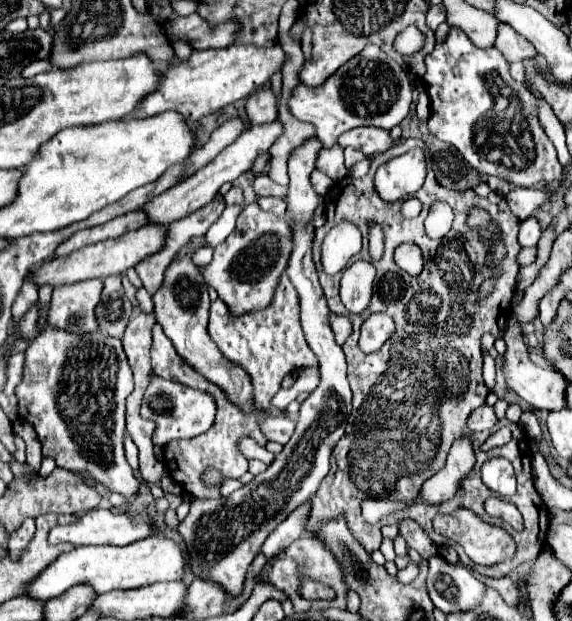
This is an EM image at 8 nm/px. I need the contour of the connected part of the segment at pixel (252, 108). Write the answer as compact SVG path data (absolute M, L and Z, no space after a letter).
M270 89L252 93L246 101L246 115L248 123L272 123L274 119L278 119L276 95Z

